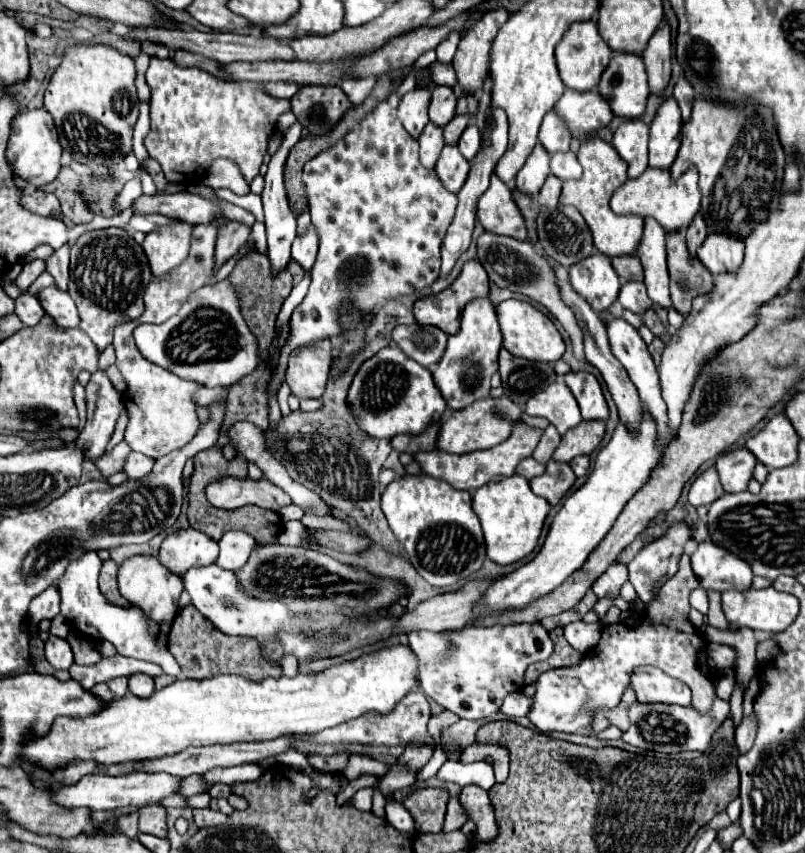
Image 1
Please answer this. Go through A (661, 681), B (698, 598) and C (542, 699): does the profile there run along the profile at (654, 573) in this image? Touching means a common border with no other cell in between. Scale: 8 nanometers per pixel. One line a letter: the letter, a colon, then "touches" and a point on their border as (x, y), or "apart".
A: apart
B: apart
C: touches (666, 579)

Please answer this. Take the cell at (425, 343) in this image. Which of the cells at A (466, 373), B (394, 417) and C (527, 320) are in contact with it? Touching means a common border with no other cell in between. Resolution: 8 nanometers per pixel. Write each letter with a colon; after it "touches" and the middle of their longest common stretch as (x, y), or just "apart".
A: touches (442, 355)
B: touches (410, 357)
C: apart

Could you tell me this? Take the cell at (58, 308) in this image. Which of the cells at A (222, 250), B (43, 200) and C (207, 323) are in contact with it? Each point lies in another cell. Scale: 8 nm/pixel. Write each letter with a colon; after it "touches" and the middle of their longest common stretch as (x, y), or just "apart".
A: apart
B: apart
C: apart

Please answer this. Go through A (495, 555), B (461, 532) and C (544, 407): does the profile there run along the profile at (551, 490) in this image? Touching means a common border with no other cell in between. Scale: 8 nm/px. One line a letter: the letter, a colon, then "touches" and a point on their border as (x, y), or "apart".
A: touches (538, 494)
B: apart
C: apart

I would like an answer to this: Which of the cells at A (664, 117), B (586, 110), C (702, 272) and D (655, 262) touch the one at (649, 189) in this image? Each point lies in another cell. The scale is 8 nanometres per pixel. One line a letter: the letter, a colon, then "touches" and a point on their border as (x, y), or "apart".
A: touches (658, 167)
B: apart
C: touches (674, 232)
D: touches (656, 221)

